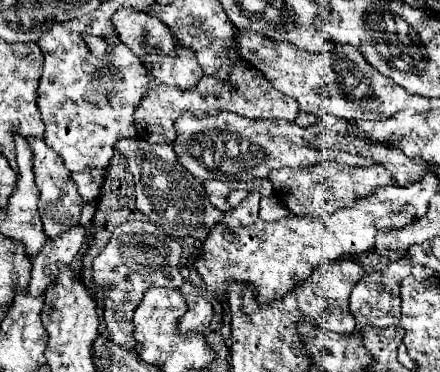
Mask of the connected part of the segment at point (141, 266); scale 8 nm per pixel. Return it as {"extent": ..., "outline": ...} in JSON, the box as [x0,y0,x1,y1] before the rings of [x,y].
{"extent":[93,222,181,354],"outline":[[[125,222],[113,230],[107,246],[93,260],[93,280],[95,286],[105,292],[105,324],[113,344],[137,354],[139,342],[133,338],[133,312],[149,288],[167,286],[167,280],[179,280],[181,288],[181,252],[179,242],[149,222]]]}

